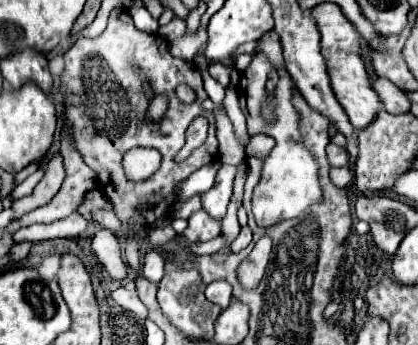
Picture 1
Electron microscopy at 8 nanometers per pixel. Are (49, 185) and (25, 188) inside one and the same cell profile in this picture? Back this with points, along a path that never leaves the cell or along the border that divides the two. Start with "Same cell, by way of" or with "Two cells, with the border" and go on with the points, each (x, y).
Two cells, with the border (13, 202), (33, 192), (37, 183), (43, 178), (44, 165)

